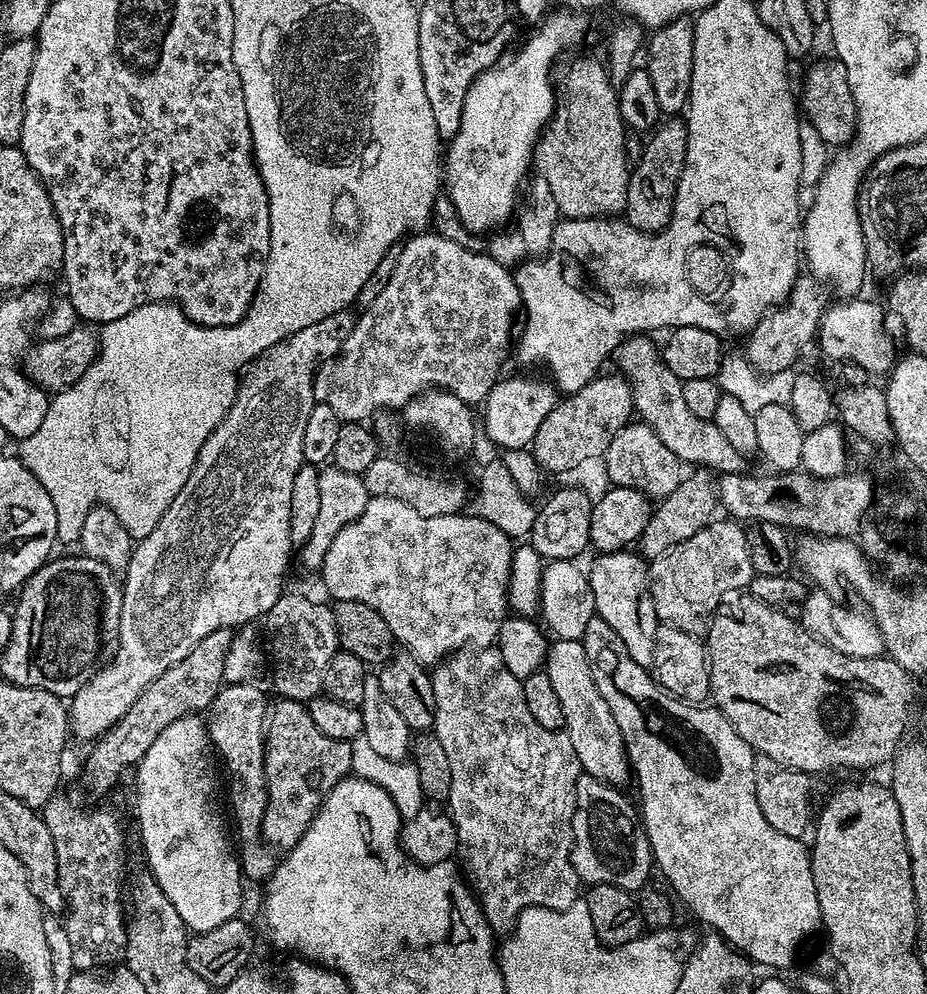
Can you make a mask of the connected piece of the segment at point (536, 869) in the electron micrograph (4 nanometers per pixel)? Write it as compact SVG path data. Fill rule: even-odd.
M489 646L479 650L461 650L448 657L447 660L435 665L434 671L431 673L432 685L434 686L434 722L432 728L434 735L438 738L438 742L442 742L442 747L446 750L446 755L450 761L450 794L446 801L447 811L452 817L454 826L456 827L456 847L458 849L459 859L464 859L462 863L463 871L466 873L467 883L470 885L482 911L484 917L488 919L488 927L492 929L493 933L504 934L515 925L516 920L522 914L522 910L527 908L549 908L550 910L566 910L571 904L577 903L582 896L582 881L579 876L572 869L572 823L574 822L574 810L576 809L576 783L582 774L580 763L578 762L578 754L574 754L574 745L570 743L570 738L567 732L561 730L555 732L554 730L546 730L546 726L538 726L538 722L531 716L530 709L526 706L526 697L522 695L522 681L514 674L510 674L510 670L506 670L506 662L502 662L502 654L496 651L495 647Z

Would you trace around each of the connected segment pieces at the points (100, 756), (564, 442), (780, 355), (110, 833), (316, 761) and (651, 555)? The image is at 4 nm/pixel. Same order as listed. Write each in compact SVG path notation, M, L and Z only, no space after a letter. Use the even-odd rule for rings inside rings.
M219 628L214 630L214 634L206 634L182 662L170 666L130 706L126 714L117 724L113 724L102 736L95 741L92 753L88 756L88 780L100 792L106 792L116 784L116 779L124 771L139 764L140 760L150 750L154 738L170 726L170 722L178 722L178 718L200 714L211 709L212 701L216 699L222 685L225 683L223 676L223 663L226 661L227 651L230 650L233 629Z
M619 374L613 376L597 375L582 390L567 393L556 405L542 418L542 426L538 426L538 434L534 434L530 445L532 456L537 466L545 473L548 472L572 472L591 460L599 461L604 452L614 442L614 434L618 434L633 419L634 409L632 407L632 388L627 380Z
M811 274L796 277L796 284L783 304L772 309L761 318L747 337L746 355L749 362L762 375L774 375L793 367L796 359L804 352L808 343L817 339L820 319L824 315L830 300L824 297L825 285Z
M57 794L44 805L42 815L50 838L54 838L54 854L58 854L58 884L62 886L66 909L62 923L73 950L74 968L107 969L119 965L128 937L126 880L120 877L124 872L124 828L120 825L119 814L108 808L83 808L74 797Z
M280 698L275 702L277 704L269 707L264 725L264 783L268 786L268 805L260 823L260 834L265 845L287 850L302 838L329 790L351 773L351 746L347 740L326 738L326 734L314 726L314 718L310 718L301 701Z
M692 470L683 477L680 485L674 490L674 494L667 496L665 500L659 501L653 507L652 517L642 530L638 541L639 555L651 562L662 558L674 546L686 542L686 538L694 538L698 530L702 530L713 519L714 513L718 508L718 484L714 479L713 473L708 470Z

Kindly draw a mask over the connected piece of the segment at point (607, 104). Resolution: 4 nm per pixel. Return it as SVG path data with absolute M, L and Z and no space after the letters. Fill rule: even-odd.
M576 56L569 64L563 64L554 72L556 108L536 143L535 171L550 182L550 191L554 194L554 202L558 202L561 217L570 220L619 217L626 206L630 160L628 164L628 152L624 149L626 129L620 113L618 90L611 85L608 69L601 61L599 64L588 56Z

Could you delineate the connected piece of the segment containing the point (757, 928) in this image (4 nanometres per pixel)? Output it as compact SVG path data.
M594 615L586 625L586 630L582 639L586 658L590 658L590 674L594 674L594 682L598 686L598 694L606 698L606 706L610 706L610 714L614 714L614 722L618 722L618 730L622 730L624 739L624 749L628 755L628 767L631 775L636 780L636 788L640 791L640 800L638 799L638 816L642 821L642 827L646 838L650 842L652 859L658 872L668 879L670 887L676 891L676 896L701 920L704 924L709 924L713 933L719 934L736 949L737 952L743 952L753 965L765 964L768 970L780 970L776 968L788 968L796 960L796 951L804 944L804 939L812 931L821 927L820 907L818 906L818 894L814 890L814 874L812 873L812 858L810 848L803 839L786 834L778 834L766 818L762 818L762 809L758 806L758 794L754 794L754 762L757 753L734 730L734 726L728 721L719 708L715 706L697 706L687 704L685 700L679 700L677 696L671 696L665 692L655 679L650 675L649 669L638 666L634 658L622 646L622 638L614 634L614 630L601 617Z

